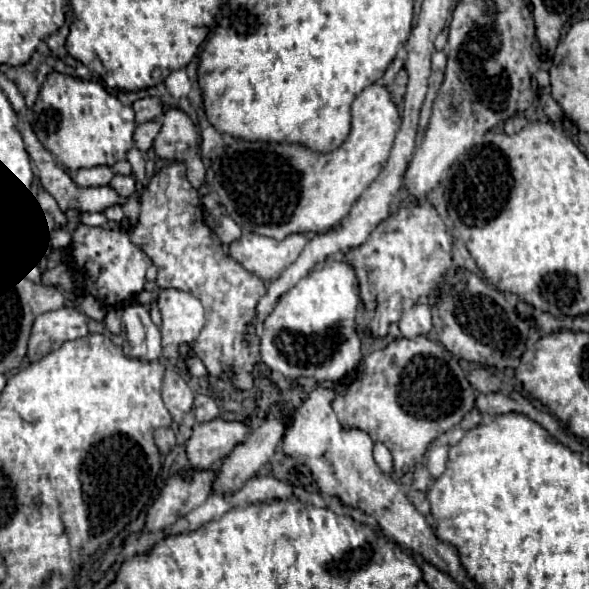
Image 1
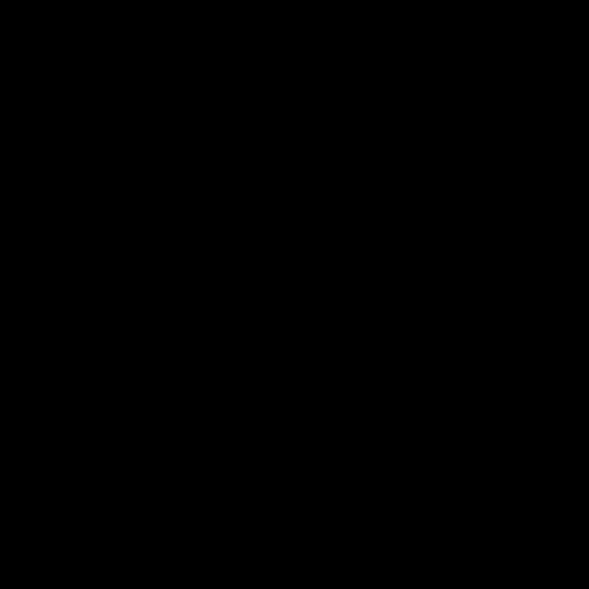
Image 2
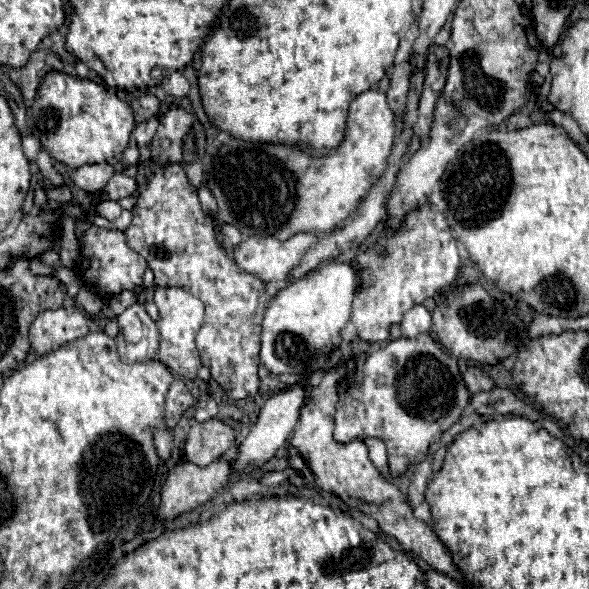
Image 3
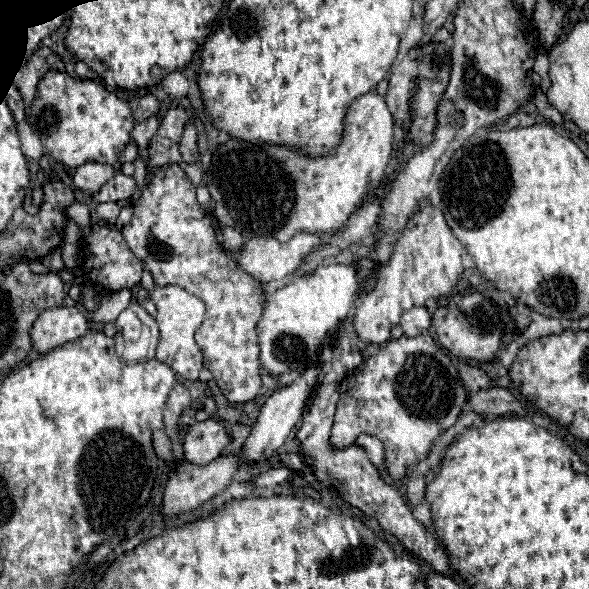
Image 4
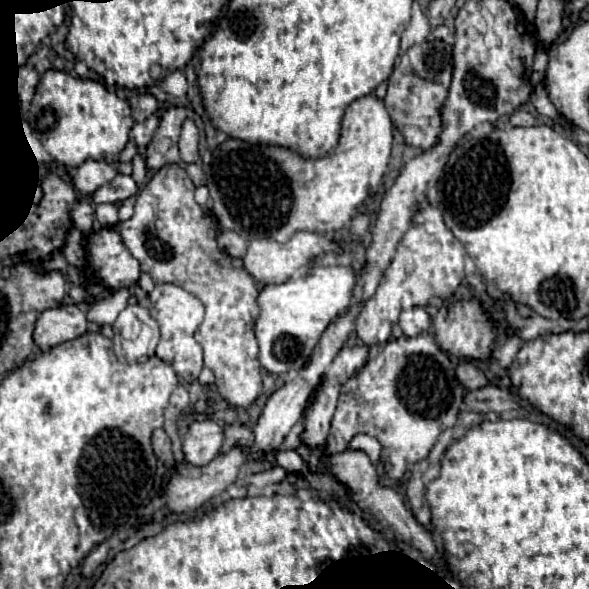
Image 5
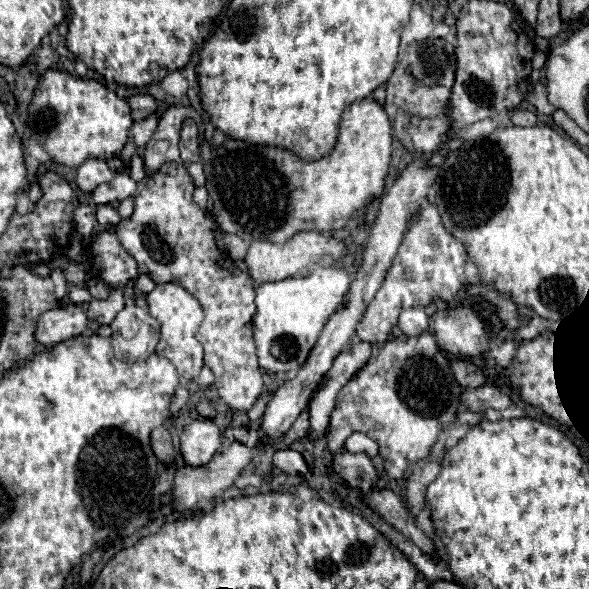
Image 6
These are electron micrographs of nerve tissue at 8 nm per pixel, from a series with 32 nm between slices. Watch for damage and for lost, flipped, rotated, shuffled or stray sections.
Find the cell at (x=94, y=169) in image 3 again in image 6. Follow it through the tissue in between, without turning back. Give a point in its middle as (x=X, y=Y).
(x=92, y=173)

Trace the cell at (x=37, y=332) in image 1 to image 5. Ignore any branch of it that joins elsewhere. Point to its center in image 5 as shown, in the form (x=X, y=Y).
(x=65, y=323)

